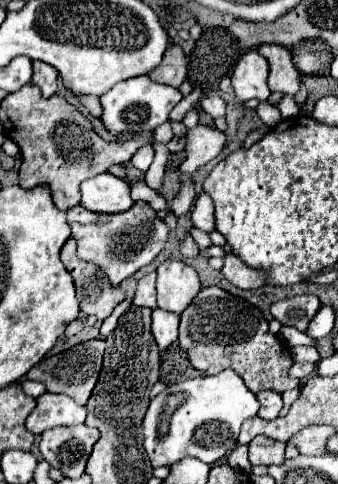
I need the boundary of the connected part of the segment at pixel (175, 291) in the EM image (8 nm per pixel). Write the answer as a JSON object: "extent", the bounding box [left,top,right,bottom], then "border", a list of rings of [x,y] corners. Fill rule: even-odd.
{"extent":[158,260,200,314],"border":[[[164,260],[158,266],[158,308],[182,314],[200,292],[196,270],[184,260]]]}

